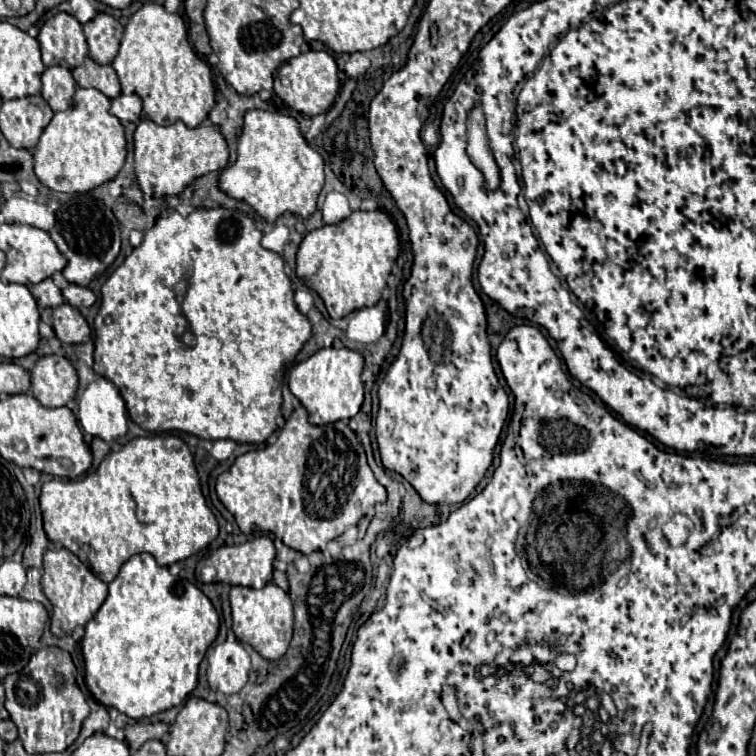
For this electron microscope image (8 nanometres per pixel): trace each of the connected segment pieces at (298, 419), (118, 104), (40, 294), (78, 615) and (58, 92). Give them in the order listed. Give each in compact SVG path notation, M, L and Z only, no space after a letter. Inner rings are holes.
M297 407L291 413L273 445L237 457L235 463L217 477L217 497L235 517L241 533L257 535L269 531L287 547L303 555L323 551L329 541L343 535L349 527L357 525L357 521L373 505L385 503L387 499L385 487L377 483L373 471L367 465L365 451L357 435L343 421L323 427L309 425L307 411L303 407Z
M119 95L115 99L111 99L111 115L115 115L117 119L125 121L133 121L139 123L141 121L141 99L139 95Z
M45 279L43 283L37 283L37 285L31 285L31 295L35 297L37 305L43 309L43 307L59 307L61 303L65 303L61 291L55 287L55 283L51 279Z
M49 549L43 557L43 577L41 577L41 587L45 597L53 605L53 615L51 615L51 633L55 637L65 637L71 635L71 631L77 625L85 625L101 607L101 603L107 597L107 585L91 573L71 551L67 549Z
M47 67L41 75L41 95L53 111L65 111L71 105L71 97L77 89L77 83L67 67Z

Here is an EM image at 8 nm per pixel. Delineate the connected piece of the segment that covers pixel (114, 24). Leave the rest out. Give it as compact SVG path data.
M99 13L83 25L83 31L89 45L89 57L95 59L99 65L111 63L119 51L123 25L115 17Z

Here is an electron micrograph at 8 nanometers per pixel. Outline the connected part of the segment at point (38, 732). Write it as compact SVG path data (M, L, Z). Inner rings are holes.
M59 647L39 649L21 673L7 675L5 685L5 709L11 721L19 729L19 739L27 753L41 755L53 751L65 751L79 735L81 723L89 715L89 705L77 687L75 665L71 655Z

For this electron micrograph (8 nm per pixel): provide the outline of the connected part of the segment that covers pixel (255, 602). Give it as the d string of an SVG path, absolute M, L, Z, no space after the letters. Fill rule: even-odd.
M269 583L263 589L231 587L229 599L233 609L233 633L237 639L249 643L261 657L269 661L283 657L293 633L293 605L289 595L277 585Z

